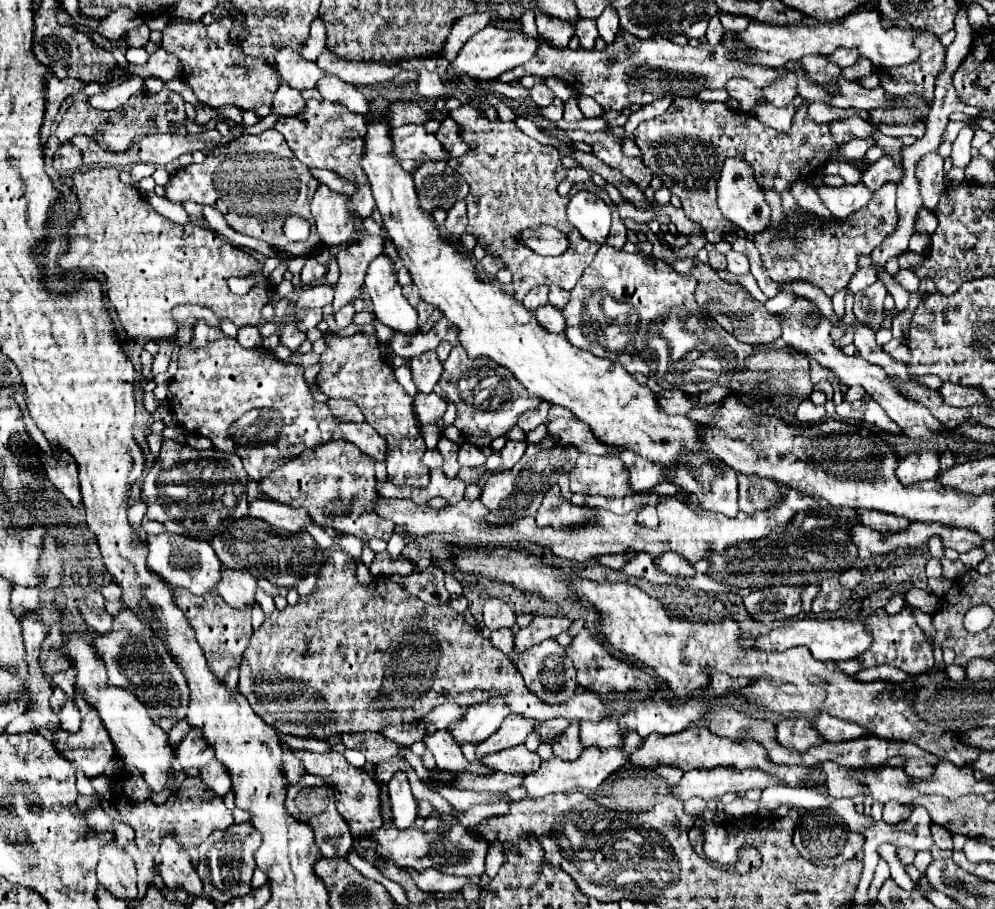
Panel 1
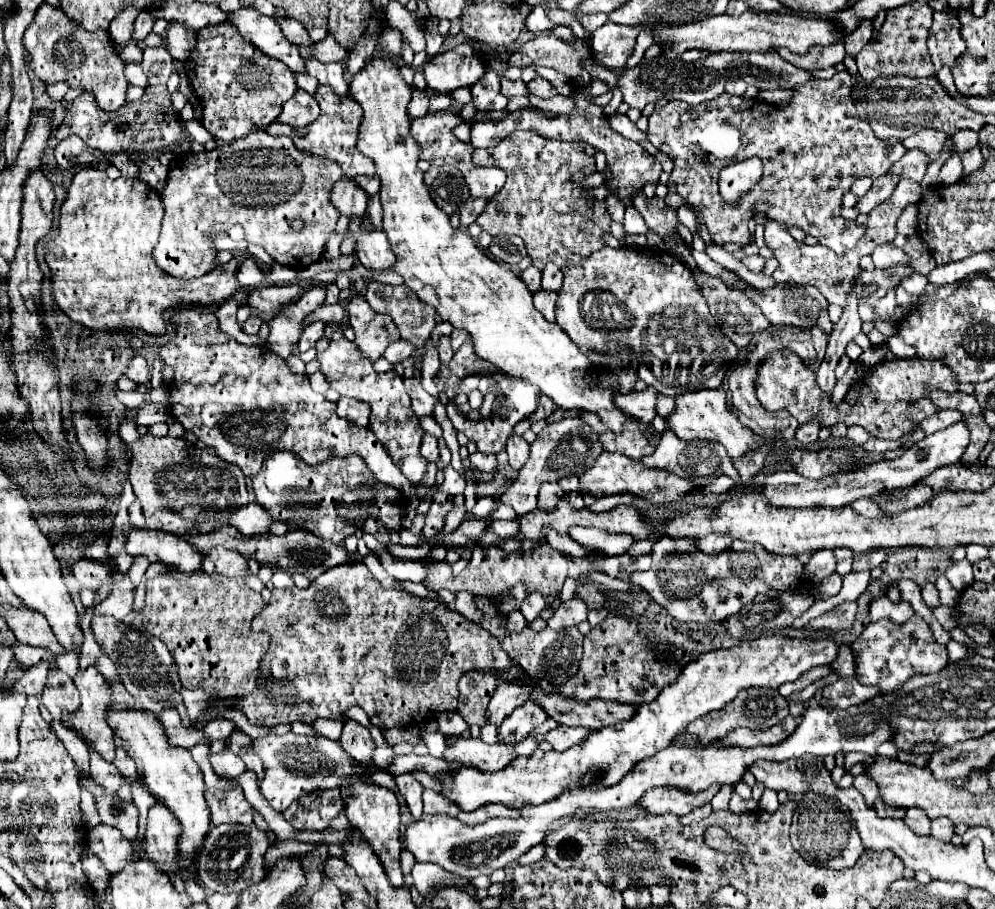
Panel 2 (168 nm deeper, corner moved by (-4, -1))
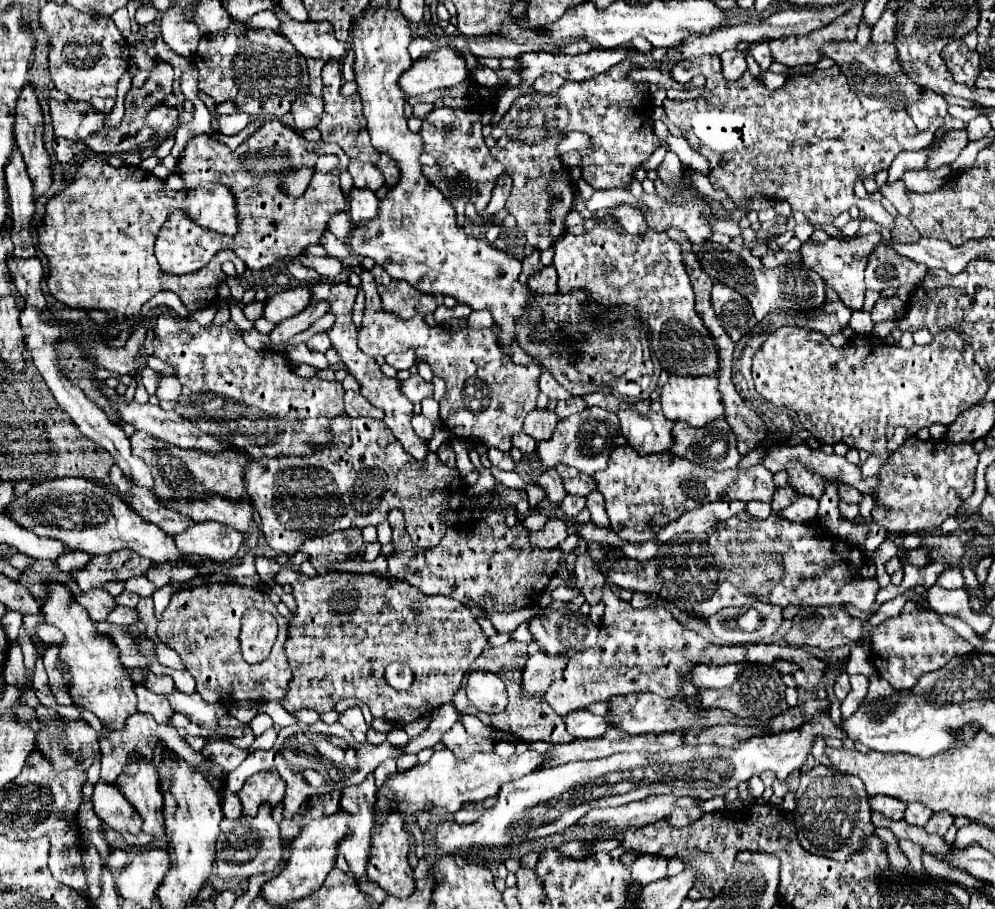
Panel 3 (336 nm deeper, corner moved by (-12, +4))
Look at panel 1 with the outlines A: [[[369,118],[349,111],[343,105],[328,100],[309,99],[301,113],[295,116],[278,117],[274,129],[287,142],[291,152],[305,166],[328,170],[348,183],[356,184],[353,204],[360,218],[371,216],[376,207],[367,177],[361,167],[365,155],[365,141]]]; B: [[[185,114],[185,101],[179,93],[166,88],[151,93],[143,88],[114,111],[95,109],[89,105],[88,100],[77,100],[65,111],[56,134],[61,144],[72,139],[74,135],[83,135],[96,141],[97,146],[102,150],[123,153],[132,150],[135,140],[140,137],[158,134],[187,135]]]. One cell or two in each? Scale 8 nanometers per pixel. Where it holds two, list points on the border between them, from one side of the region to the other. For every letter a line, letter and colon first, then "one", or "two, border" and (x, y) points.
A: one
B: one

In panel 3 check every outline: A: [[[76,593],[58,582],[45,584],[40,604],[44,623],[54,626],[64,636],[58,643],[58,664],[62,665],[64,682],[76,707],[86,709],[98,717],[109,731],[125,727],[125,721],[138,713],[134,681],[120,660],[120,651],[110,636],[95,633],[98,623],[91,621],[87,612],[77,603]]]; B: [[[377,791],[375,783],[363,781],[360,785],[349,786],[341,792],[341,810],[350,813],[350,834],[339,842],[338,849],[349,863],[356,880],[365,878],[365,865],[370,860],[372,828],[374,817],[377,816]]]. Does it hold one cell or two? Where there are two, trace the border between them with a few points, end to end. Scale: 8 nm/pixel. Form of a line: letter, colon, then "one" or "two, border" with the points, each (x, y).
A: one
B: one

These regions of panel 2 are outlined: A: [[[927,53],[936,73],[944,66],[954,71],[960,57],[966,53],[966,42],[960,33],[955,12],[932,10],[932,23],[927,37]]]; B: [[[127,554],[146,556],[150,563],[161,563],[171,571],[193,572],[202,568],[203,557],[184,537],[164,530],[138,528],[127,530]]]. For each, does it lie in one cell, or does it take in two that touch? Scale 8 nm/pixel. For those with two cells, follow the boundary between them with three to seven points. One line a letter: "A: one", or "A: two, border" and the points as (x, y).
A: one
B: one

